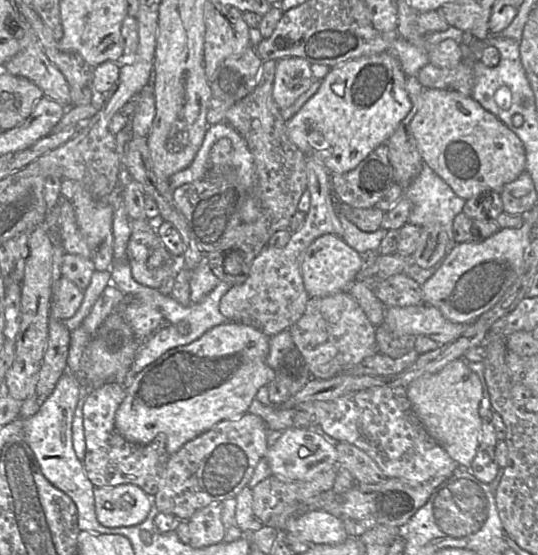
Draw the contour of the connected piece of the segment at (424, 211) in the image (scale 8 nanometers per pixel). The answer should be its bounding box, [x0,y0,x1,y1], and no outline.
[404,163,466,253]

